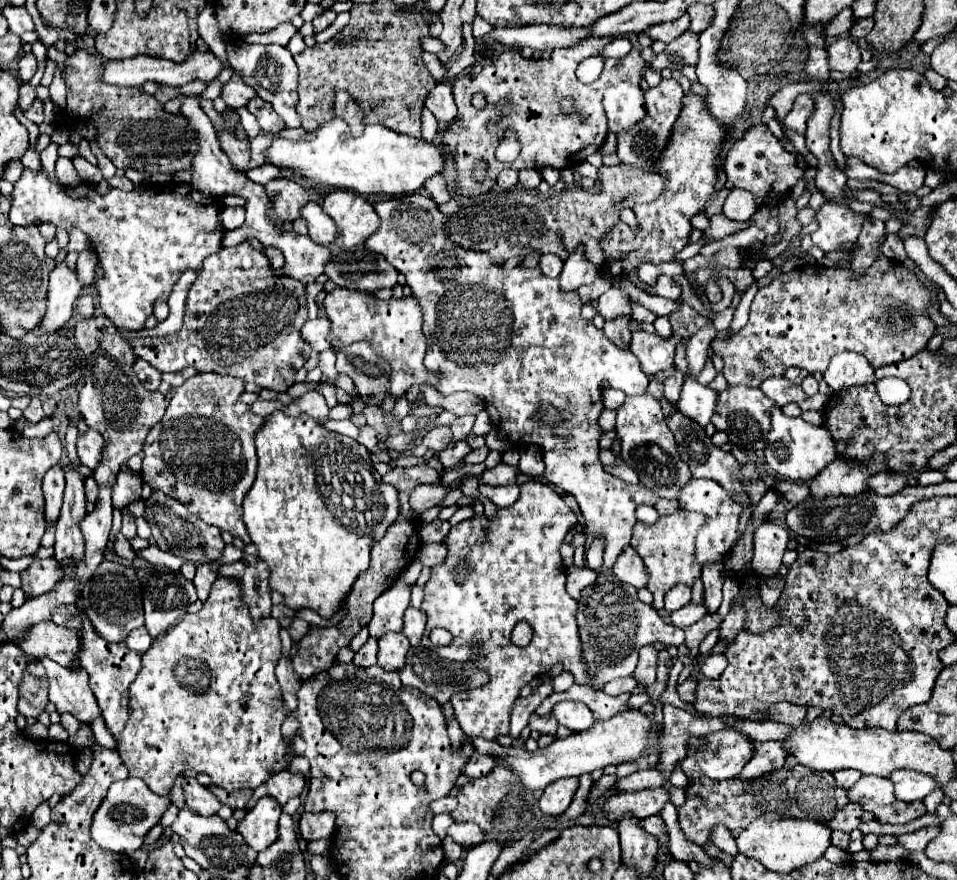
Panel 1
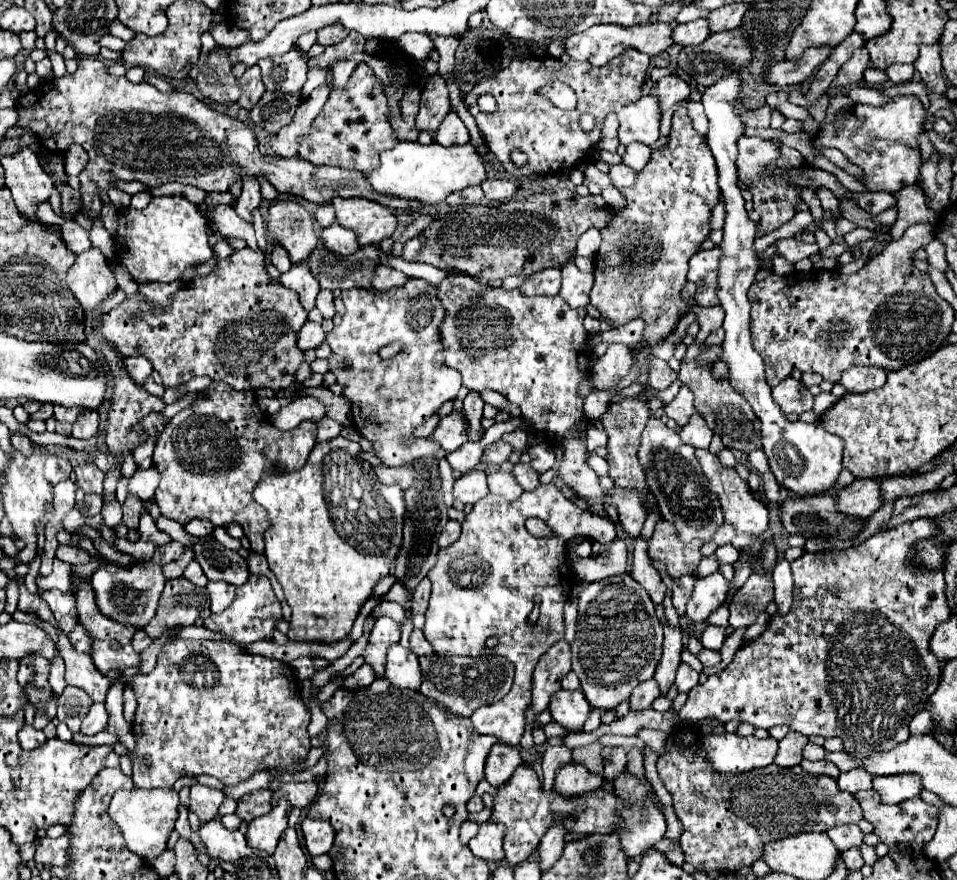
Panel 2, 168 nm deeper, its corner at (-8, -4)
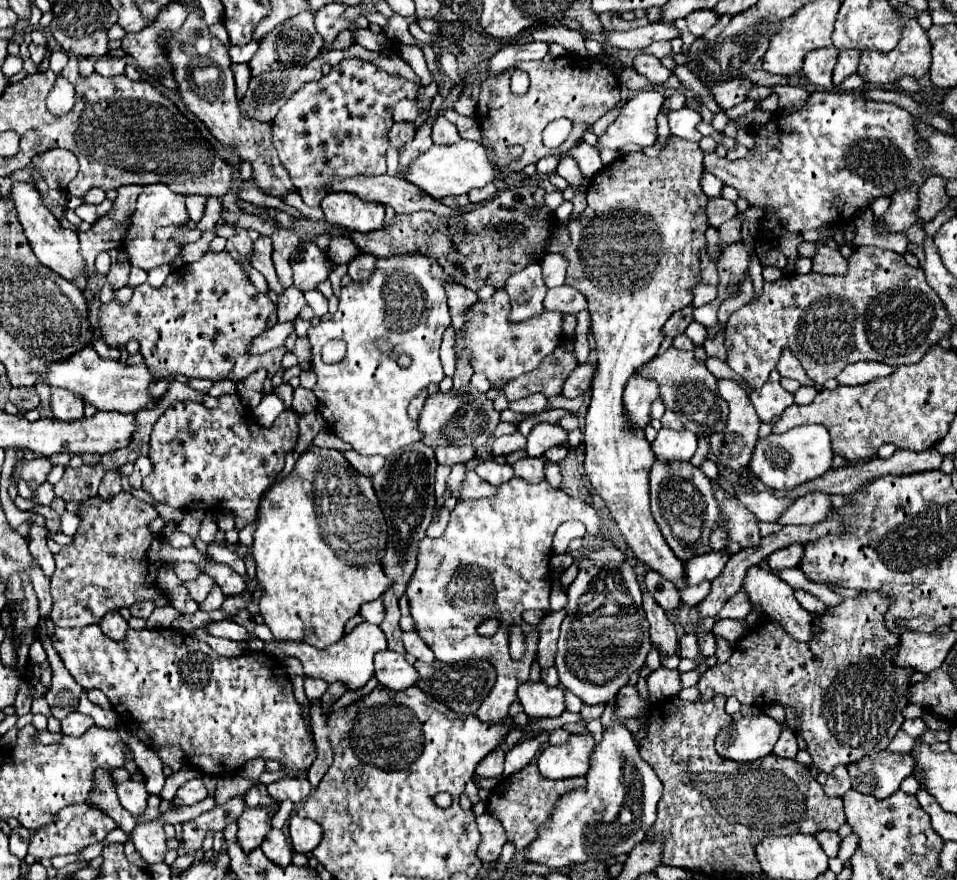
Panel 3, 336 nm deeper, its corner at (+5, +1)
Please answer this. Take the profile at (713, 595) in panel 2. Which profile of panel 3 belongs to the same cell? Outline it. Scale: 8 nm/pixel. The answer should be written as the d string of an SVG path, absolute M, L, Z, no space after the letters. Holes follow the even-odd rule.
M720 550L720 552L708 552L702 556L692 558L686 564L686 582L688 584L698 584L702 580L714 580L718 578L718 574L722 572L724 564L728 562L730 554L728 550Z

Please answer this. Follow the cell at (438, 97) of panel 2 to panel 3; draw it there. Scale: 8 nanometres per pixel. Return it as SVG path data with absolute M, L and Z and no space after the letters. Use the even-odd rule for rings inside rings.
M412 122L394 124L388 132L388 138L390 138L390 146L394 146L400 152L404 148L404 144L414 138L414 124Z

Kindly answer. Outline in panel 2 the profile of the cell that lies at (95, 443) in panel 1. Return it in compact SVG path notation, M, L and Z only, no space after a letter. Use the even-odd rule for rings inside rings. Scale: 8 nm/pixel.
M87 409L87 411L81 413L77 423L73 425L73 437L77 437L77 439L91 439L91 437L97 435L97 427L99 427L97 411Z

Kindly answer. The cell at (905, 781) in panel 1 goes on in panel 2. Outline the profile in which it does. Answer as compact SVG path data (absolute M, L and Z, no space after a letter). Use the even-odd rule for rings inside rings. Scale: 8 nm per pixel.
M919 775L875 777L873 779L873 789L881 795L883 803L887 803L887 805L897 805L897 803L903 803L907 799L919 797L921 791L923 791Z

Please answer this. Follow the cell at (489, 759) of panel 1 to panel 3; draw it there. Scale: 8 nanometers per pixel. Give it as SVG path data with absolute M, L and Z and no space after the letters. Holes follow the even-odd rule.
M496 748L478 764L476 774L480 778L498 778L502 776L502 770L504 770L504 750Z

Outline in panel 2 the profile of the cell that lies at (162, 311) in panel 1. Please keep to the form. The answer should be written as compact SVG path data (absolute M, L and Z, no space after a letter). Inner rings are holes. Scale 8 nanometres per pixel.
M177 281L177 283L169 283L169 285L165 285L165 283L161 283L159 287L153 287L153 285L139 285L141 287L141 293L149 299L149 301L153 301L153 303L157 303L159 307L163 307L163 309L167 309L169 307L169 303L171 303L171 297L181 289L181 283Z

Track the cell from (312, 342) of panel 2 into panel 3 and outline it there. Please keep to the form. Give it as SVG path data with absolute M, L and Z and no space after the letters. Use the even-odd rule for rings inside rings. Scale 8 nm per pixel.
M284 322L284 324L276 324L272 330L264 330L264 334L260 334L256 342L252 342L252 350L248 350L248 354L266 354L268 350L284 346L284 340L288 338L292 328L294 324Z

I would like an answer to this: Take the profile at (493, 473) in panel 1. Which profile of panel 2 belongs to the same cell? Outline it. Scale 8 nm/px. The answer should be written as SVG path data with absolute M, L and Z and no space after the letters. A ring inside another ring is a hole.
M517 463L511 471L511 475L517 479L517 483L525 489L525 491L533 491L539 485L539 473L535 473L529 465Z

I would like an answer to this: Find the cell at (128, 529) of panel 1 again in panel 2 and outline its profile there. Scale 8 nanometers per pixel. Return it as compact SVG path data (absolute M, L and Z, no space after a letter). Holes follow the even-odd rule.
M127 495L125 505L122 505L123 511L123 523L129 527L129 529L137 529L137 525L139 525L139 509L143 507L143 503L141 501L137 501L137 499L133 499L133 495Z

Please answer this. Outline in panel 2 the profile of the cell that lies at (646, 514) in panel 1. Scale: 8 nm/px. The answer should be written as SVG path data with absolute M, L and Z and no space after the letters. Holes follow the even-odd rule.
M639 535L633 545L633 565L629 567L629 575L649 593L653 603L663 603L667 587L659 575L659 571L651 565L647 555L647 539Z

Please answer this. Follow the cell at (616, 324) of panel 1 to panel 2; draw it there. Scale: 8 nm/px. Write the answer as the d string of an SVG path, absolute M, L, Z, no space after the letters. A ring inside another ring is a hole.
M611 343L607 353L599 357L591 369L591 379L595 389L613 389L631 369L635 359L635 349L621 343Z

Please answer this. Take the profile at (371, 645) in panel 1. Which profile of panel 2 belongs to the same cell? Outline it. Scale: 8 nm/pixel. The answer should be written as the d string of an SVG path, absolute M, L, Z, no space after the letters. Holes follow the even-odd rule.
M363 663L353 675L349 675L345 681L343 681L343 687L347 689L355 689L355 687L367 687L375 681L375 671L373 667L369 667L369 663Z

